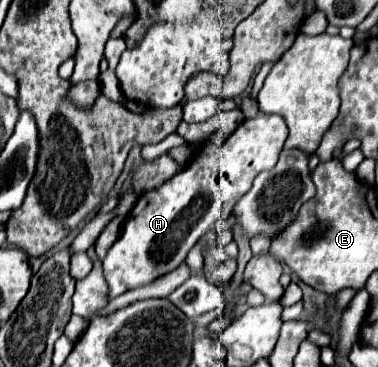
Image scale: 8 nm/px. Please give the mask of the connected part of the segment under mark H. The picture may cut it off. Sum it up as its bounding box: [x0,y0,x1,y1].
[102,113,288,299]

